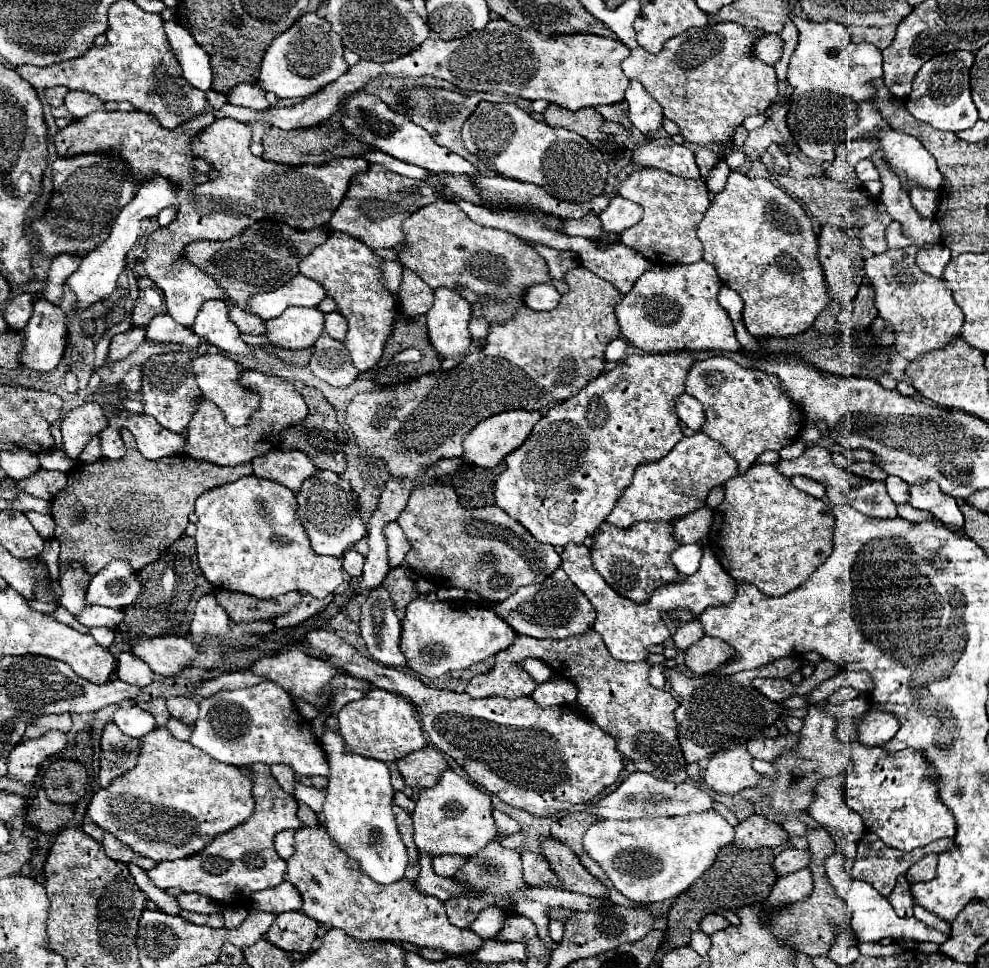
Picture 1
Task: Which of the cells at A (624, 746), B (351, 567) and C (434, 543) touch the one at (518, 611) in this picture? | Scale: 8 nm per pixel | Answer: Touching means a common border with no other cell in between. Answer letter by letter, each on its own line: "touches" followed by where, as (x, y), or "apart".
A: touches (554, 638)
B: apart
C: touches (526, 585)

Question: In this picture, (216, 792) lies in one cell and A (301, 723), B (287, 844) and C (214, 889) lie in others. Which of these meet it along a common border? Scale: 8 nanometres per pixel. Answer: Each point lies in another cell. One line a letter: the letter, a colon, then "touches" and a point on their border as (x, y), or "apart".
A: touches (211, 756)
B: apart
C: touches (229, 828)

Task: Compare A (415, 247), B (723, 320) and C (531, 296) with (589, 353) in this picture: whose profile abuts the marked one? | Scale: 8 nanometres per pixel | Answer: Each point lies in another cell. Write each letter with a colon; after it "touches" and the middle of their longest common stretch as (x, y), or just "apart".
A: touches (502, 321)
B: touches (616, 316)
C: touches (544, 310)

